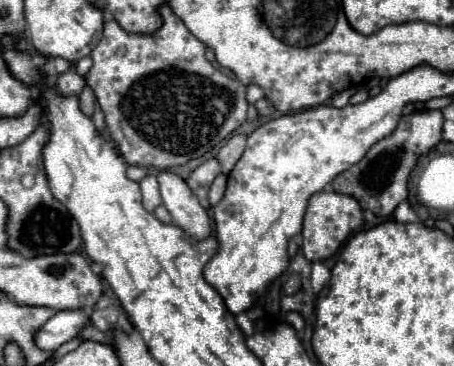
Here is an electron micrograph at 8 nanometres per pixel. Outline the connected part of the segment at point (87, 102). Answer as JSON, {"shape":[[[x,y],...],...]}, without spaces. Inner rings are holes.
{"shape":[[[85,85],[83,91],[81,91],[81,95],[79,95],[79,99],[81,99],[81,111],[91,117],[91,115],[93,115],[93,103],[95,103],[95,93],[93,93],[93,89],[91,89],[89,85]]]}

